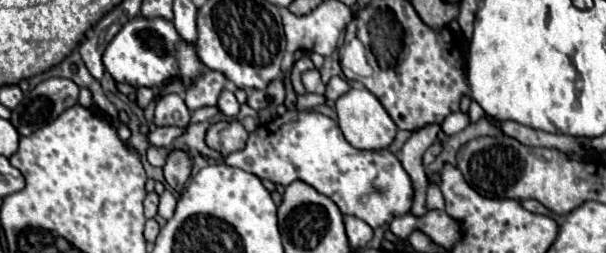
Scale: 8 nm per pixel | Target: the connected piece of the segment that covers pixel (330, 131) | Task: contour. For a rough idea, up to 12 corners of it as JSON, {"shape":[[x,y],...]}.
{"shape":[[286,113],[224,165],[304,181],[372,229],[406,215],[412,181],[336,121]]}

